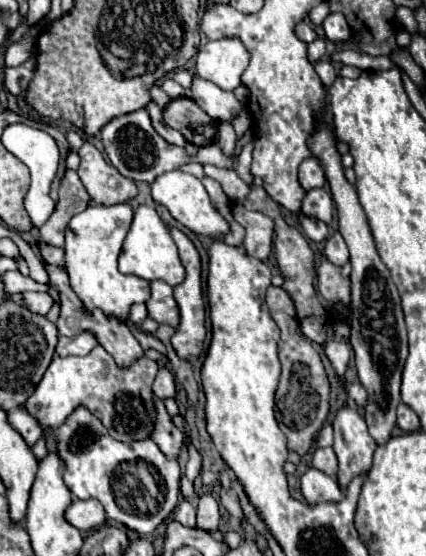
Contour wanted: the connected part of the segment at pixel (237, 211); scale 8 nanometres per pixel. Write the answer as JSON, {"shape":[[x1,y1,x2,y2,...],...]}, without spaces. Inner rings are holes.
{"shape":[[233,206,231,212,233,212,233,218,247,230,243,240,245,252,257,260,267,260,271,252,273,220,261,212,245,210,243,206]]}

